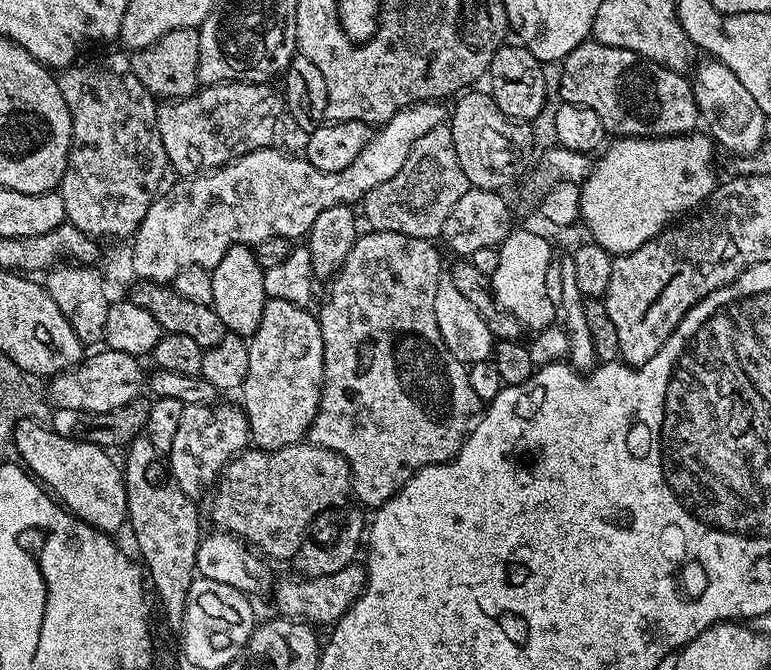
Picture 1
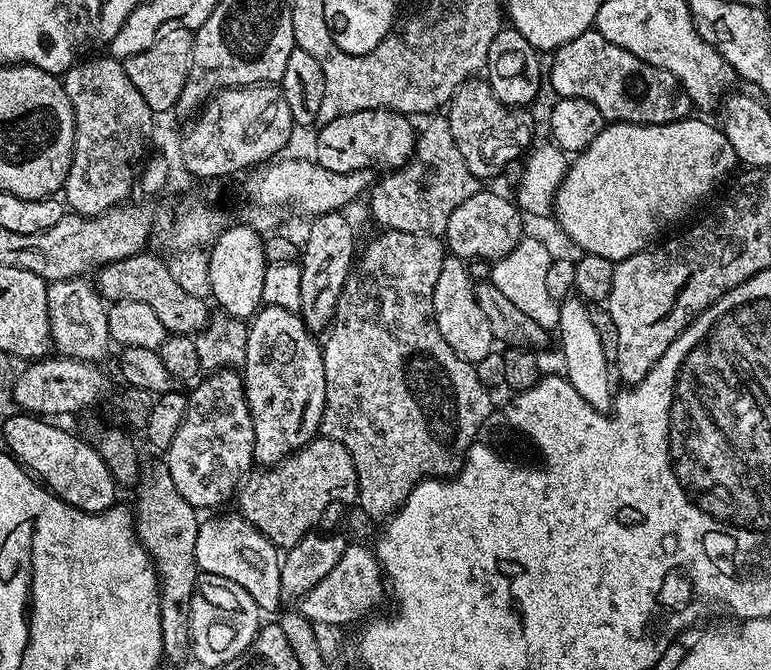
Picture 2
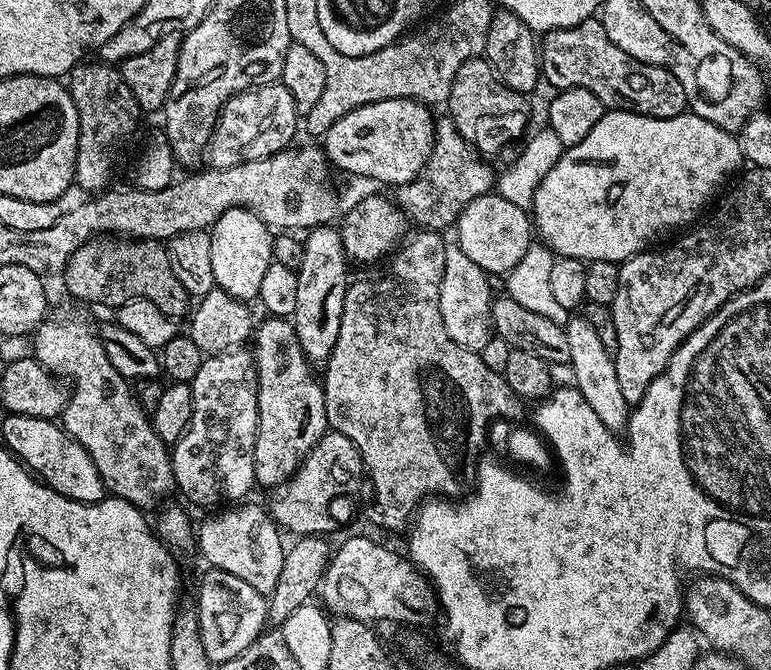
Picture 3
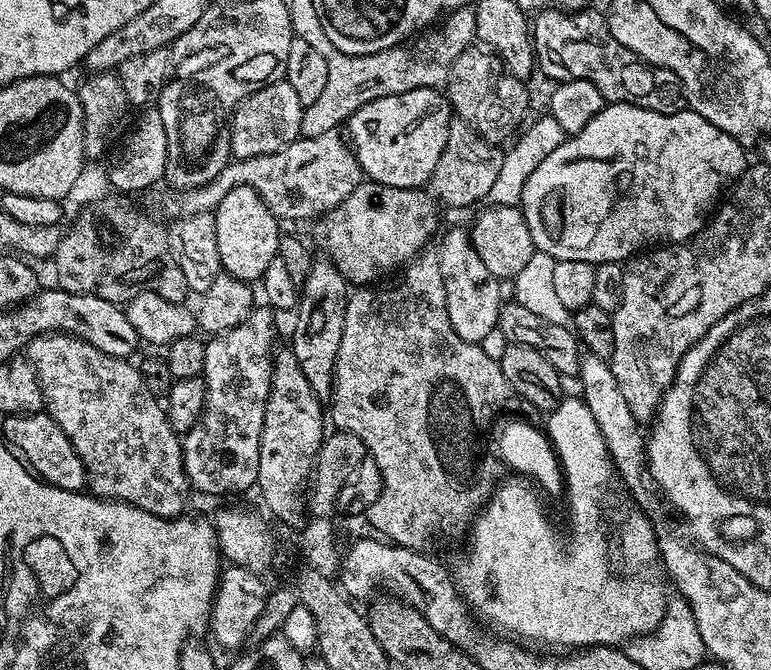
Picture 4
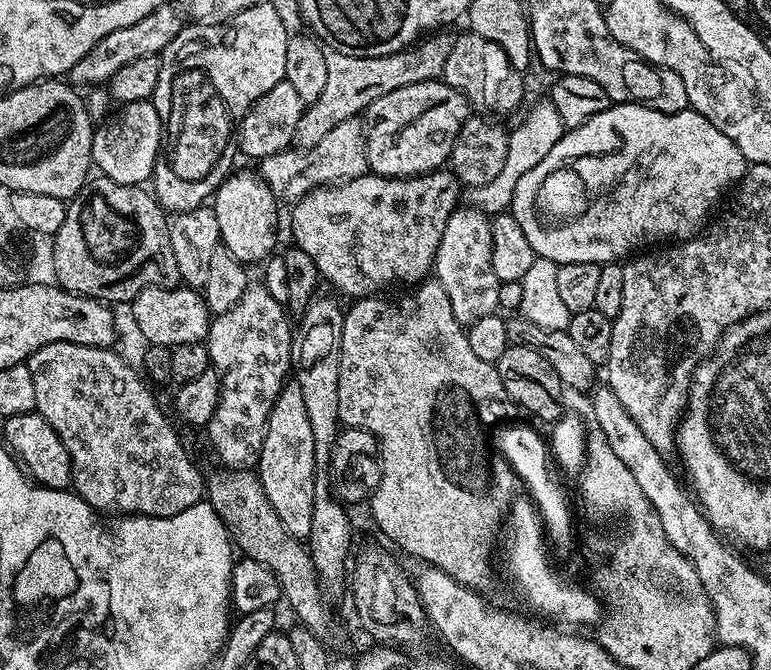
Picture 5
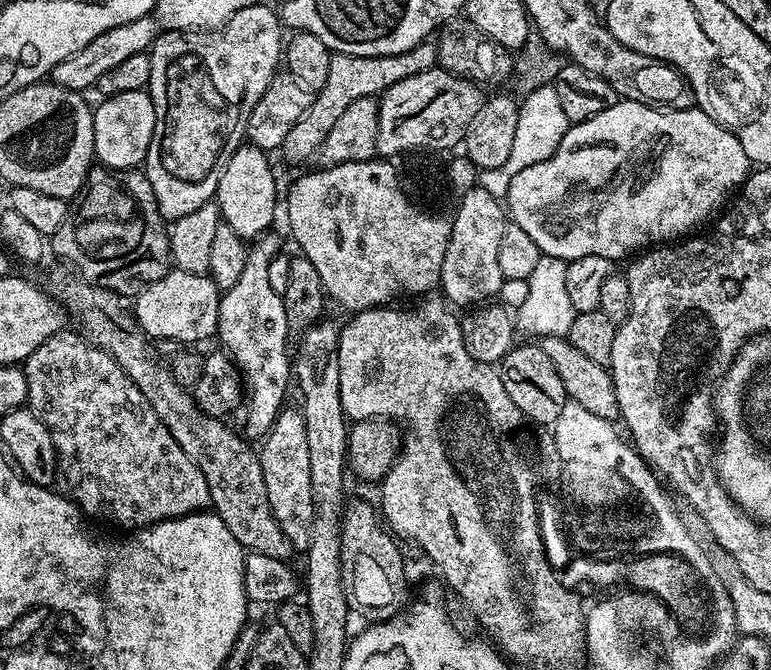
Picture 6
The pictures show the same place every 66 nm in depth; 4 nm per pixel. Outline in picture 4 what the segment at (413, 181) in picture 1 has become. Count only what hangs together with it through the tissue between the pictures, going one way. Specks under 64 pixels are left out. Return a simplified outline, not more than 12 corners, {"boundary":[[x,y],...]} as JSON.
{"boundary":[[453,119],[431,195],[448,208],[487,201],[504,161]]}

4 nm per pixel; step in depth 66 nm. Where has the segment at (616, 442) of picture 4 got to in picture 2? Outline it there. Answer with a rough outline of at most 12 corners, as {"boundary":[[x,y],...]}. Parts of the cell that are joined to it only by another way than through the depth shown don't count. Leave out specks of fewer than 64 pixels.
{"boundary":[[559,301],[565,377],[594,410],[614,404],[614,368],[590,307]]}

